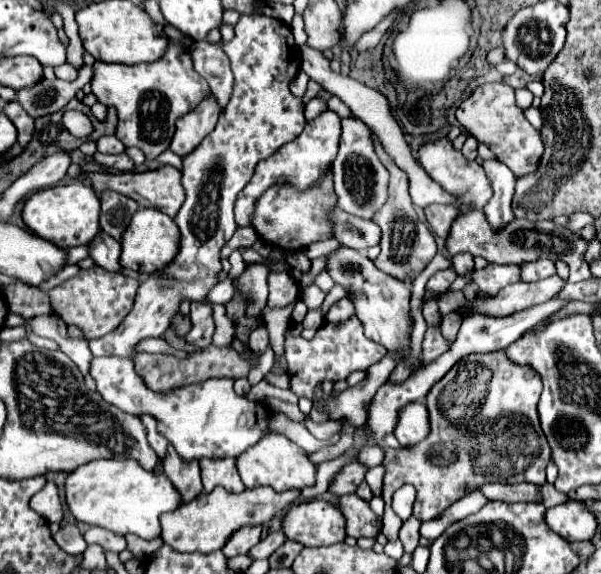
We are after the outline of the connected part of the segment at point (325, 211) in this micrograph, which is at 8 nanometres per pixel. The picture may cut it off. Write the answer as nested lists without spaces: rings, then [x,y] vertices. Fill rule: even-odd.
[[[328,170],[318,182],[314,182],[314,186],[306,190],[298,190],[296,186],[286,186],[286,184],[270,186],[270,190],[266,190],[262,198],[258,198],[258,204],[254,206],[254,214],[250,222],[258,232],[258,236],[268,244],[280,248],[286,254],[298,252],[314,242],[328,240],[334,236],[332,216],[334,216],[336,200],[338,198],[334,194],[332,174]]]

